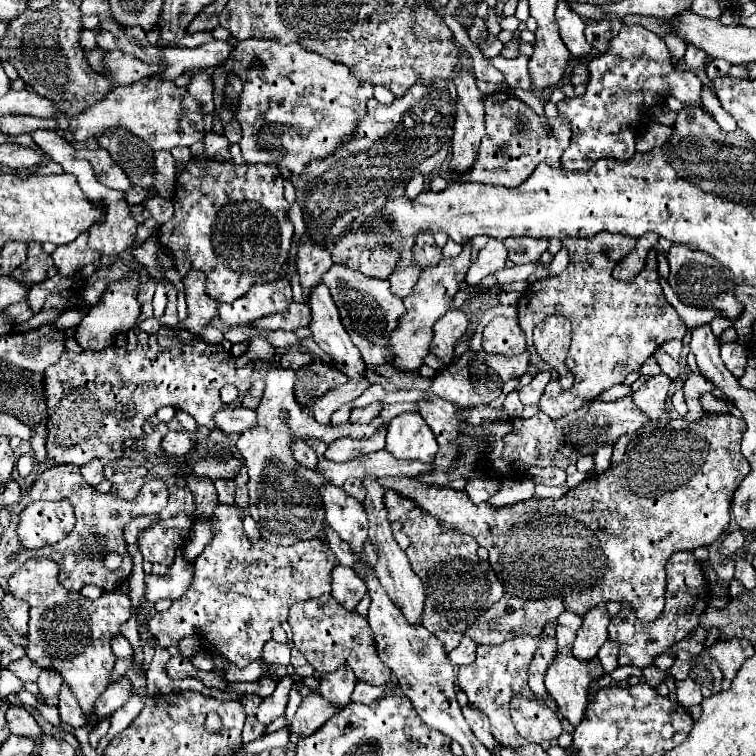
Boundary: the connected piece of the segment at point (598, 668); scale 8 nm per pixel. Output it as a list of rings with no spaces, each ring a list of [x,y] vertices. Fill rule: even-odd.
[[[564,647],[556,651],[556,661],[548,667],[544,685],[558,703],[558,711],[572,725],[578,725],[584,717],[588,687],[602,675],[604,669],[598,657],[592,661],[580,661],[572,655],[570,647]]]

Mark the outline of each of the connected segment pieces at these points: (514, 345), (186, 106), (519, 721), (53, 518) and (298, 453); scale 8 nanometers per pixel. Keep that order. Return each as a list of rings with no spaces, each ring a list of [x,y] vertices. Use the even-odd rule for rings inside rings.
[[[494,317],[484,327],[482,349],[486,353],[500,353],[500,355],[518,355],[526,349],[524,333],[518,325],[518,319]]]
[[[152,77],[140,79],[126,87],[114,87],[104,101],[74,117],[70,121],[70,131],[76,135],[76,141],[84,141],[88,137],[100,137],[110,129],[122,127],[158,151],[182,145],[190,147],[196,141],[202,141],[206,133],[204,117],[200,103],[188,93],[186,87],[176,87],[174,81],[156,81],[156,77]]]
[[[516,695],[510,701],[510,715],[516,731],[532,743],[542,743],[546,739],[558,739],[562,733],[562,723],[554,711],[546,709],[544,703]]]
[[[35,501],[20,513],[16,533],[24,549],[40,549],[64,539],[72,531],[74,521],[68,501]]]
[[[296,441],[296,443],[292,443],[292,447],[294,447],[294,449],[292,449],[292,451],[294,451],[294,457],[296,457],[296,461],[298,461],[300,465],[312,469],[314,473],[320,473],[320,469],[318,469],[320,457],[316,455],[316,451],[314,451],[306,441]]]

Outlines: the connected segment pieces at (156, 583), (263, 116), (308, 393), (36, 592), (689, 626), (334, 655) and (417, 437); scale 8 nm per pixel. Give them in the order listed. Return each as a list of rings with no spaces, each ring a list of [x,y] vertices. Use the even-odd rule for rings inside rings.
[[[180,549],[176,551],[176,559],[168,569],[168,575],[157,576],[154,574],[145,577],[144,607],[156,603],[158,599],[176,599],[180,597],[192,581],[192,563],[182,559]]]
[[[248,39],[238,43],[234,49],[236,51],[220,69],[238,75],[244,81],[236,119],[242,125],[240,147],[246,163],[268,163],[300,173],[308,161],[328,157],[336,151],[336,147],[348,143],[354,137],[358,123],[366,117],[366,101],[372,97],[374,85],[352,77],[346,65],[330,61],[318,53],[310,53],[296,43],[282,45],[276,41]],[[254,59],[260,59],[262,65],[252,67]]]
[[[322,361],[304,365],[302,369],[296,371],[296,389],[294,389],[296,403],[302,409],[306,409],[308,405],[312,405],[312,401],[316,401],[316,397],[322,397],[324,393],[328,393],[328,389],[334,389],[344,381],[348,379],[334,365]]]
[[[28,559],[10,579],[8,589],[16,599],[30,605],[30,631],[26,655],[44,669],[54,669],[68,683],[86,713],[88,727],[96,725],[92,707],[110,683],[114,653],[110,639],[120,633],[120,625],[130,617],[130,597],[118,591],[102,593],[100,599],[86,599],[82,593],[64,589],[58,583],[58,565],[52,559]]]
[[[692,551],[674,553],[666,565],[668,575],[668,589],[666,589],[666,607],[654,623],[642,623],[636,619],[636,613],[630,607],[622,607],[618,615],[612,617],[608,625],[608,637],[618,643],[618,665],[634,665],[634,667],[648,667],[654,663],[656,657],[666,653],[678,641],[682,641],[690,631],[694,631],[700,623],[700,613],[710,603],[710,587],[704,577],[700,561],[694,557]]]
[[[330,595],[310,599],[310,601],[300,601],[292,605],[290,609],[290,619],[292,627],[292,641],[296,649],[308,659],[308,663],[320,671],[320,673],[330,673],[336,671],[340,665],[348,665],[354,669],[356,677],[372,683],[372,685],[384,685],[388,681],[390,669],[380,661],[376,647],[372,643],[372,631],[366,621],[366,617],[358,615],[358,611],[348,611],[338,605],[338,601]]]
[[[402,413],[388,423],[386,451],[396,459],[416,459],[432,463],[438,451],[436,437],[420,413]]]

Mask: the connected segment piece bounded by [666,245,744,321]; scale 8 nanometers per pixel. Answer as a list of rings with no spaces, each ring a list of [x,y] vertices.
[[[672,245],[666,257],[670,263],[668,283],[682,303],[692,307],[702,307],[702,309],[716,309],[722,313],[722,317],[730,321],[740,317],[740,313],[744,311],[744,305],[740,305],[734,297],[734,287],[738,283],[732,281],[732,273],[728,273],[728,269],[720,265],[720,261],[714,261],[714,257],[708,257],[708,253],[692,251],[688,249],[688,245]]]

